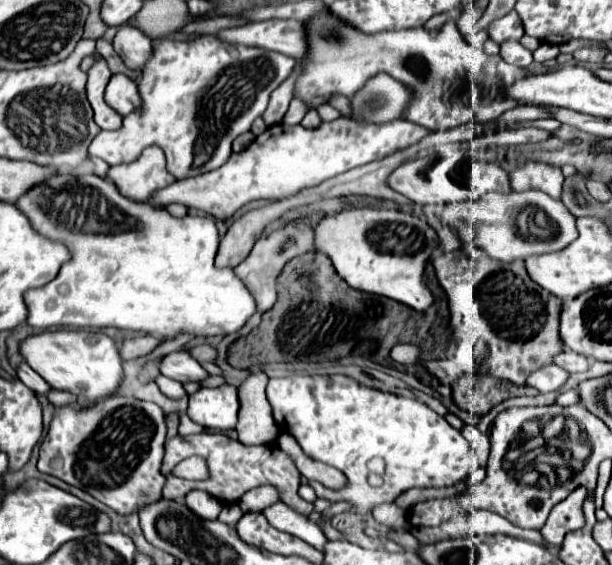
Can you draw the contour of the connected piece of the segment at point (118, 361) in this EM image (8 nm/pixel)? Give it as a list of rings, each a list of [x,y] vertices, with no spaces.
[[[46,331],[22,343],[22,355],[54,389],[70,391],[86,401],[114,395],[124,381],[124,361],[118,345],[100,331]]]

